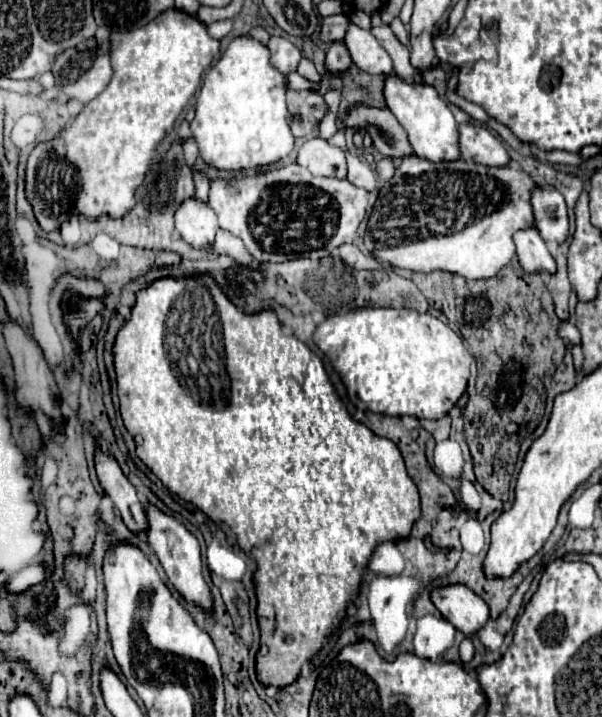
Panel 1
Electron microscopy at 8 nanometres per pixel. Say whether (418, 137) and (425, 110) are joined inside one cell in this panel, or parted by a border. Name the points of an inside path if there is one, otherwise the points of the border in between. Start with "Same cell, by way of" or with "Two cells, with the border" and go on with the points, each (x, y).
Same cell, by way of (425, 124)

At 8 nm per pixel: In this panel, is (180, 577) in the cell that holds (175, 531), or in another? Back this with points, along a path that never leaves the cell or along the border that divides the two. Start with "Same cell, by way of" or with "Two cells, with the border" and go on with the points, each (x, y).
Same cell, by way of (188, 544), (186, 570)

